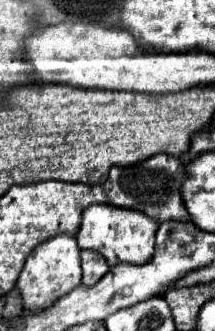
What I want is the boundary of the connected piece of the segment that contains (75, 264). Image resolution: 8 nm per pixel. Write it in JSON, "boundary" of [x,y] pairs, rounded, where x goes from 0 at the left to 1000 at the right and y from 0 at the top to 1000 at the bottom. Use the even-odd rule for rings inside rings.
{"boundary":[[[274,707],[209,725],[200,737],[181,737],[181,749],[163,749],[135,767],[116,810],[88,828],[79,870],[98,876],[116,931],[181,937],[181,931],[219,931],[219,918],[247,918],[274,894],[330,882],[330,870],[349,870],[367,852],[377,852],[377,779],[367,779],[358,725],[349,713]]]}

